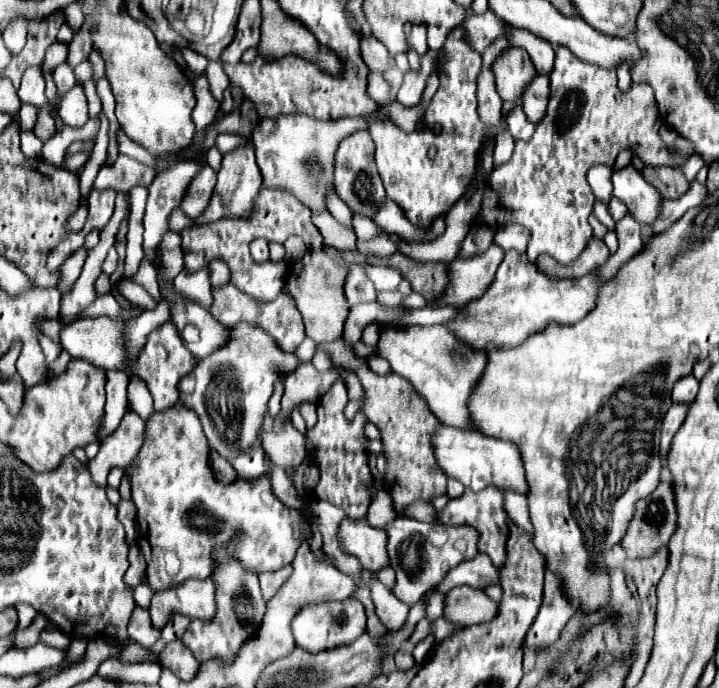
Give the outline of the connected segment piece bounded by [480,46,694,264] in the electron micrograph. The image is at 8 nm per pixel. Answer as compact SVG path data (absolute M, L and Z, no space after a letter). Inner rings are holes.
M566 46L556 48L556 62L550 74L550 86L552 86L552 98L548 104L548 114L544 122L536 126L532 140L516 142L516 150L510 162L494 168L494 172L490 174L488 180L490 186L486 186L484 190L480 218L494 226L516 222L528 228L530 230L528 256L532 258L532 262L536 262L540 254L550 254L562 264L572 264L592 236L588 216L592 214L594 194L586 182L586 172L592 166L600 162L610 162L610 166L614 166L618 152L625 148L636 152L645 167L678 168L694 152L694 144L679 136L672 144L672 152L670 152L668 144L664 144L658 136L660 116L658 116L654 90L648 84L636 84L628 92L622 92L618 88L616 70L604 70L600 66L586 64L578 60Z

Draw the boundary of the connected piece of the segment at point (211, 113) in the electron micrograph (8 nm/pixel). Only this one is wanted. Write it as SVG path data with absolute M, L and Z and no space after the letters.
M186 72L186 76L194 82L196 86L196 110L192 112L192 120L194 120L196 131L204 130L206 126L210 126L220 110L220 104L218 100L210 94L210 84L204 76L200 78L194 78L190 72Z

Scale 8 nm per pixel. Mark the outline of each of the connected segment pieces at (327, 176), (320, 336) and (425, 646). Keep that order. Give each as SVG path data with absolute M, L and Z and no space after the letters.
M294 114L280 116L276 120L262 120L252 132L252 142L264 186L288 190L300 200L322 200L322 196L332 188L332 162L336 146L352 132L356 132L354 118L322 122L304 114Z
M308 250L306 258L290 264L286 288L304 318L306 336L312 338L316 344L334 342L344 332L344 322L350 311L346 294L344 294L346 276L348 276L348 268L332 262L322 250Z
M432 636L424 638L422 642L418 642L418 644L416 644L416 648L412 650L412 656L414 656L416 664L422 664L422 662L424 662L424 658L428 656L428 652L430 652L432 648L434 648L434 638L432 638Z

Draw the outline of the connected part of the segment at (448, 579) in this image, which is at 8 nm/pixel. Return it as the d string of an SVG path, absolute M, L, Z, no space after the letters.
M478 554L476 558L452 568L448 576L444 576L444 580L434 590L440 594L446 594L456 586L486 588L488 584L498 584L498 568L492 566L492 562L484 558L484 554Z

